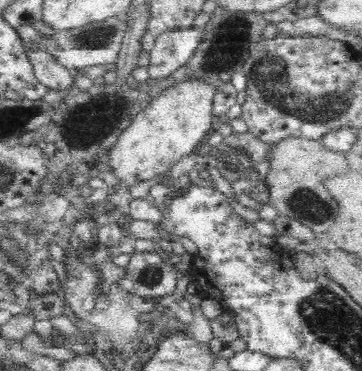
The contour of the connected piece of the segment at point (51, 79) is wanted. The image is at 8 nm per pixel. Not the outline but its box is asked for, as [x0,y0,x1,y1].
[27,50,75,94]

